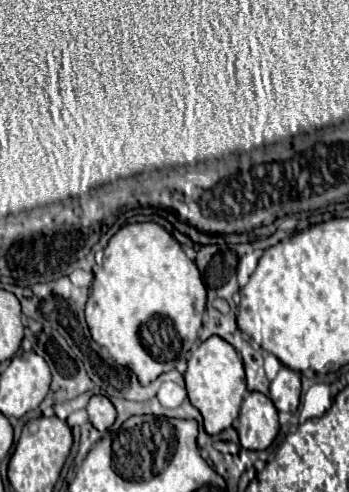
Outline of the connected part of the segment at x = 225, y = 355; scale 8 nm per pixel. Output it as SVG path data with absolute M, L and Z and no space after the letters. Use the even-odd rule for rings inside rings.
M220 337L206 339L188 359L188 369L184 373L186 391L190 403L202 413L204 429L208 435L218 435L220 431L232 427L234 419L240 413L240 403L246 393L246 377L242 367L242 357L236 349Z

